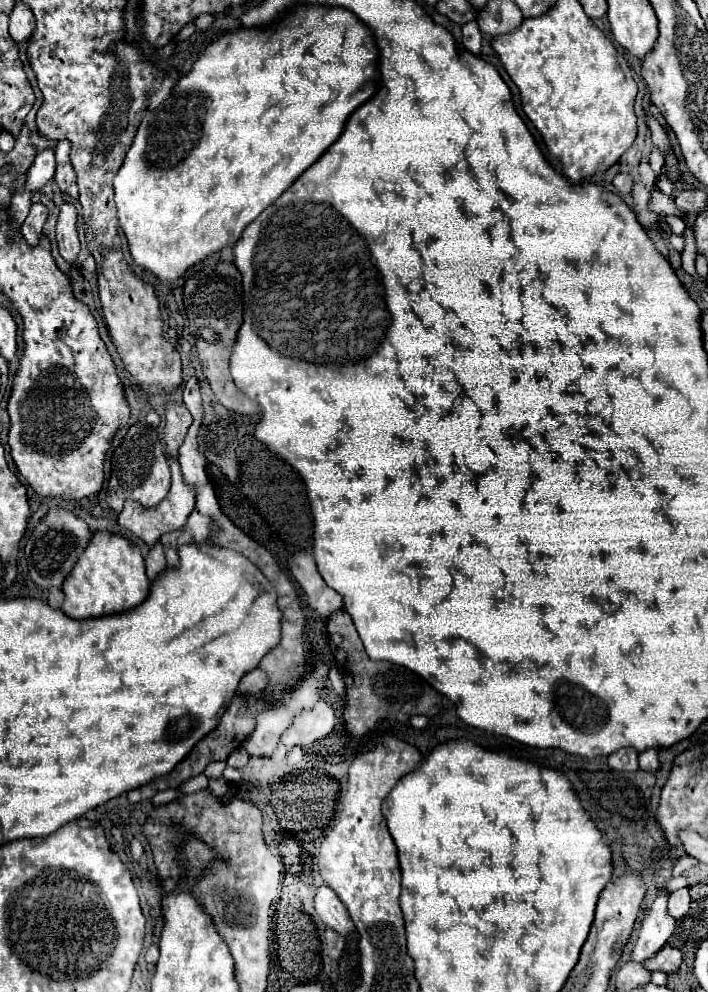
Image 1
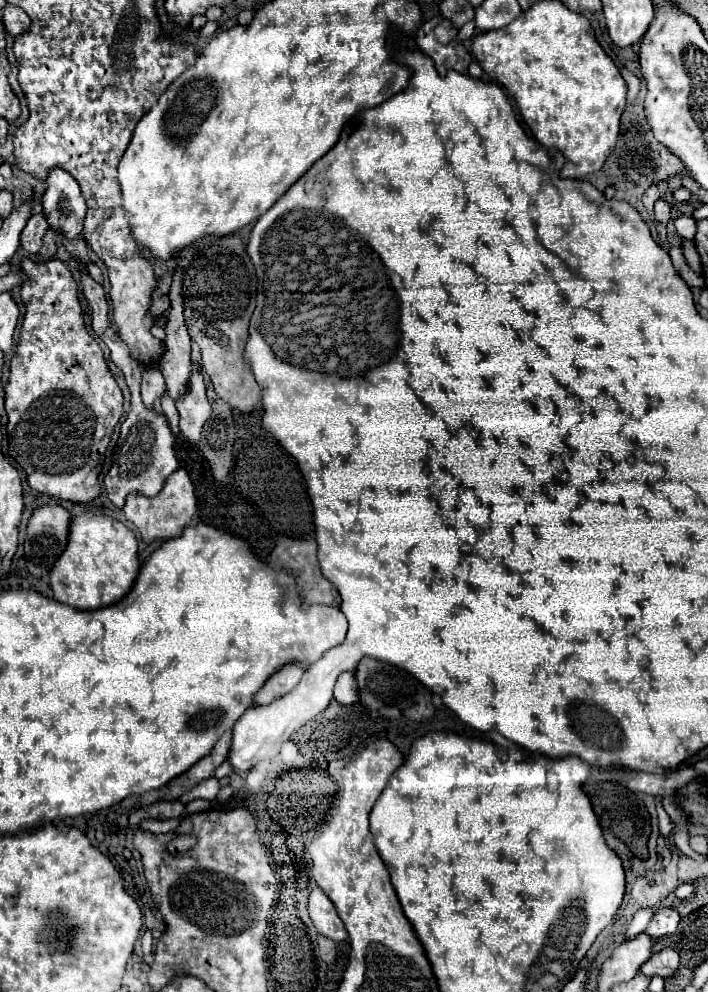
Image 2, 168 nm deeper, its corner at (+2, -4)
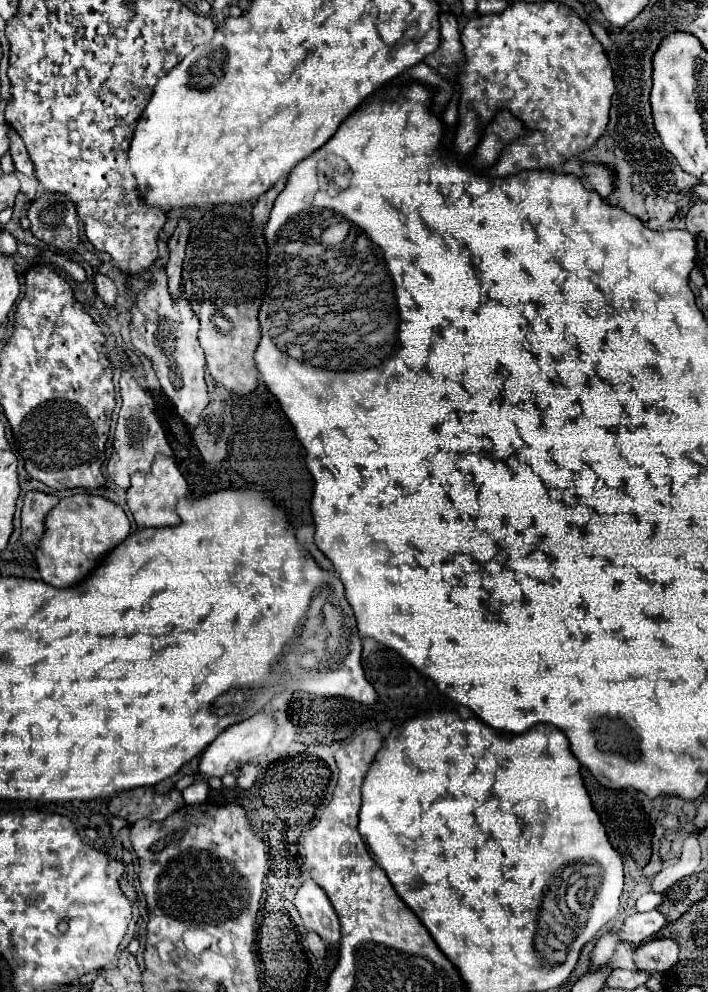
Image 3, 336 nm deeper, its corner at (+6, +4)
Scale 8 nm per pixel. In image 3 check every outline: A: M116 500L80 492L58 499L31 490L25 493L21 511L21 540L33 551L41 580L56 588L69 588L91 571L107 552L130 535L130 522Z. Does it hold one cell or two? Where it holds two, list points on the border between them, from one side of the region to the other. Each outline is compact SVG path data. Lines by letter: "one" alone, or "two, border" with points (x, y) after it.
A: two, border (59, 499), (46, 514), (43, 533), (34, 551)

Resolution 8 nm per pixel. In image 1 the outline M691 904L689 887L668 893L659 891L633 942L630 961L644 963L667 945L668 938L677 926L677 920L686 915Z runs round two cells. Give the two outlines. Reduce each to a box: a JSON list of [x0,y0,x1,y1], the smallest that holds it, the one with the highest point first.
[[667,887,691,918],[630,891,677,963]]

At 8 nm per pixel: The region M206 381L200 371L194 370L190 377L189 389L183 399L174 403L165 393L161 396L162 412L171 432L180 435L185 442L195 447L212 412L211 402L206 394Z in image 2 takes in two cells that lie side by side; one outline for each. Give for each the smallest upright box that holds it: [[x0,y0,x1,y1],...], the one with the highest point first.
[[175,370,212,447],[161,393,181,435]]

